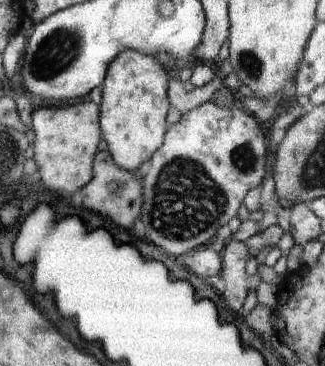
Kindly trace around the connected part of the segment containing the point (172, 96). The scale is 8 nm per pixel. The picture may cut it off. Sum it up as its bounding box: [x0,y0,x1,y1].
[167,77,222,113]

